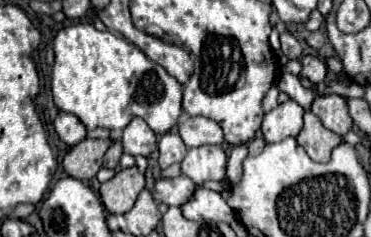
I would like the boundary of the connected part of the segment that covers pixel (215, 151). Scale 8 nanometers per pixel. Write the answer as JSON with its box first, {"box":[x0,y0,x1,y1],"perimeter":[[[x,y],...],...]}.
{"box":[181,146,227,184],"perimeter":[[[197,146],[187,152],[181,162],[181,172],[189,176],[195,184],[203,184],[207,180],[223,180],[225,178],[227,154],[221,146]]]}

